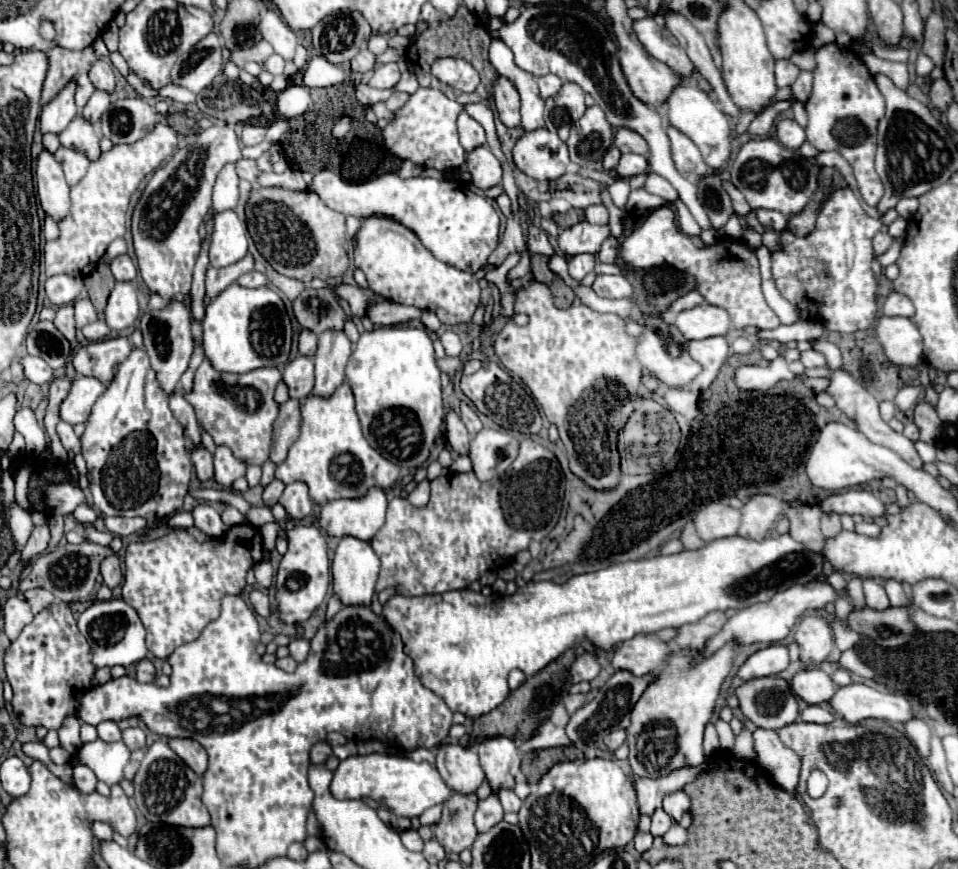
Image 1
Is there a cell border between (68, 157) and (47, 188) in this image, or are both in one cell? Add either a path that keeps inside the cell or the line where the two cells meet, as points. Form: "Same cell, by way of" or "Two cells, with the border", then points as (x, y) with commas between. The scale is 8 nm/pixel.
Two cells, with the border (54, 154), (54, 156), (56, 156), (56, 158), (58, 159), (58, 162), (62, 164), (66, 180), (68, 181), (68, 184), (71, 187)

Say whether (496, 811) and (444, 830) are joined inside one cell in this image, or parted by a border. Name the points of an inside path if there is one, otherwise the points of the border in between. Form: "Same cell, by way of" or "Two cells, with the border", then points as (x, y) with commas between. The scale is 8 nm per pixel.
Two cells, with the border (478, 800), (474, 820), (476, 823), (476, 828), (479, 830), (479, 833)

